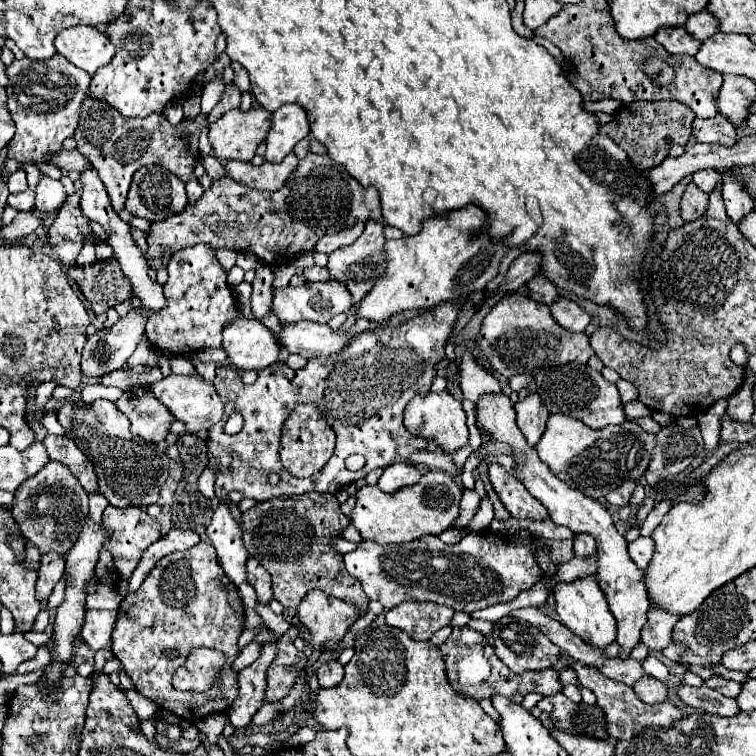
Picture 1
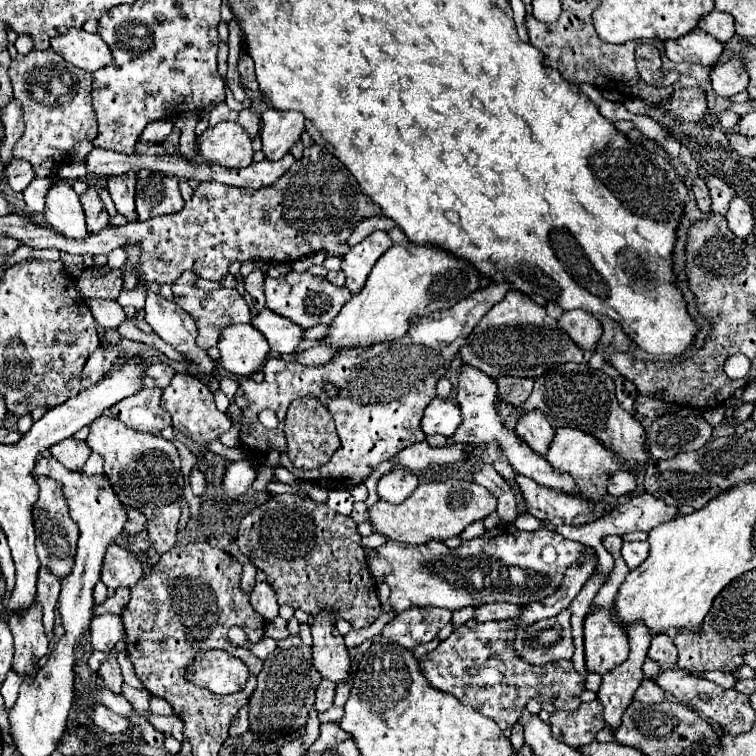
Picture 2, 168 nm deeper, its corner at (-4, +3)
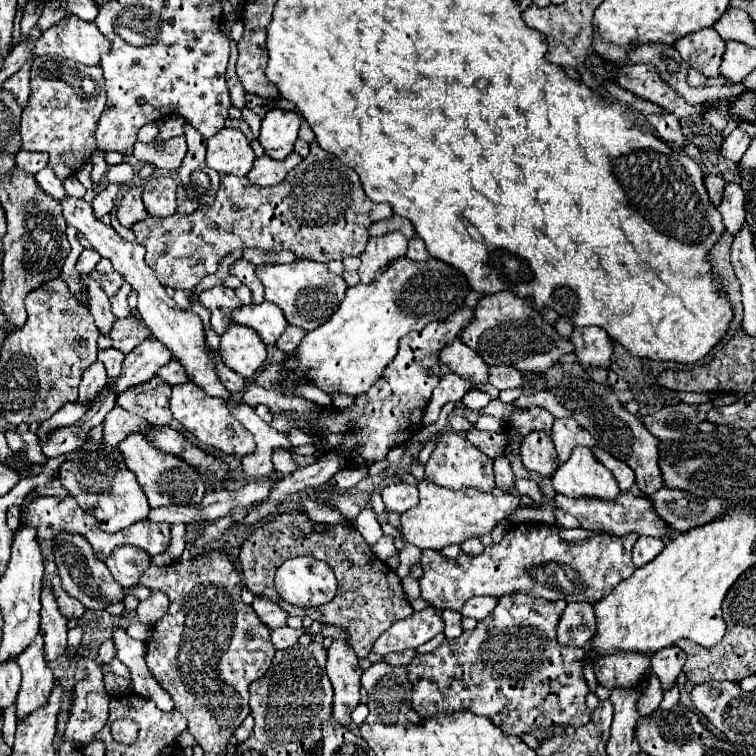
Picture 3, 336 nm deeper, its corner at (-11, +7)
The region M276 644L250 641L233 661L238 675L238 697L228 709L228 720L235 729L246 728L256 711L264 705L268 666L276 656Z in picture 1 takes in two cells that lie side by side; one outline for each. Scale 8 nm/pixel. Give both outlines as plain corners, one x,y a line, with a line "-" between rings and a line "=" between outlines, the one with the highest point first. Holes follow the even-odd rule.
250,641
246,647
241,648
241,653
233,661
233,667
236,672
242,671
242,669
252,666
256,659
259,658
260,653
263,651
263,644
258,641
=
263,644
263,651
252,666
246,667
238,675
238,697
228,709
228,720
235,729
246,728
256,711
264,705
268,666
276,656
276,644

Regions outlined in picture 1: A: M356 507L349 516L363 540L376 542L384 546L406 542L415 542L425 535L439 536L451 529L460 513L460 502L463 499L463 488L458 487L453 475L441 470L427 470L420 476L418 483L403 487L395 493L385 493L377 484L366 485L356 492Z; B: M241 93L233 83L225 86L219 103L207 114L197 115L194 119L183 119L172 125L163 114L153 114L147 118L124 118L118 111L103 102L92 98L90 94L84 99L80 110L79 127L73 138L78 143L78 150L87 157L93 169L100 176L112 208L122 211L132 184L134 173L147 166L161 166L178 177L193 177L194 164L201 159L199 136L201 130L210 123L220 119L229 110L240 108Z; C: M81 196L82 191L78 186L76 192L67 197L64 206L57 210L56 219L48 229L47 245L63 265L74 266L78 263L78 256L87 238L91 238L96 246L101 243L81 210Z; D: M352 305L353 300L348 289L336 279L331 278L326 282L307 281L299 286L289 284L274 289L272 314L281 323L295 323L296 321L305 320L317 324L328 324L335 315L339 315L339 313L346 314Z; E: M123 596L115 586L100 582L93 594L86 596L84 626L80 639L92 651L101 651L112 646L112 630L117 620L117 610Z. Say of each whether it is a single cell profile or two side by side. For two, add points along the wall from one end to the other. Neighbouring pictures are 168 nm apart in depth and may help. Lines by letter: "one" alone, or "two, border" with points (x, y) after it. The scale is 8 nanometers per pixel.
A: one
B: one
C: one
D: one
E: two, border (87, 610), (114, 609), (116, 611)

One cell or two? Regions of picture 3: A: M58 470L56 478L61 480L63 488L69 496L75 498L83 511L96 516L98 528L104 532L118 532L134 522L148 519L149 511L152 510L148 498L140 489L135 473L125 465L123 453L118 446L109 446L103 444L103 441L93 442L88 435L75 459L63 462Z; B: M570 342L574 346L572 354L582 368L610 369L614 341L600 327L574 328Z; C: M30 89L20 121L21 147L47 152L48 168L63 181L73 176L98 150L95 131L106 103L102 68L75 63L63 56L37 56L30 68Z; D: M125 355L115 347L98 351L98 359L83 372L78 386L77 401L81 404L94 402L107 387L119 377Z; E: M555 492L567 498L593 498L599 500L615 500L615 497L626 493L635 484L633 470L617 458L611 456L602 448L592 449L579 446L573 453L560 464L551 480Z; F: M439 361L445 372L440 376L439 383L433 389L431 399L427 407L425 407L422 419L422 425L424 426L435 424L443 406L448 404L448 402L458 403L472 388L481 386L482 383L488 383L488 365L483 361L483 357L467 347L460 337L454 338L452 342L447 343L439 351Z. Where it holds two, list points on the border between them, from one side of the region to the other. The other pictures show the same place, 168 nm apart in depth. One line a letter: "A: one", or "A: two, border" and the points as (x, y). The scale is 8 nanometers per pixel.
A: one
B: one
C: one
D: two, border (97, 359), (104, 366), (106, 372), (105, 384), (107, 386)
E: two, border (591, 449), (590, 451), (594, 457), (607, 468), (622, 492)
F: two, border (445, 370), (459, 373), (473, 387)

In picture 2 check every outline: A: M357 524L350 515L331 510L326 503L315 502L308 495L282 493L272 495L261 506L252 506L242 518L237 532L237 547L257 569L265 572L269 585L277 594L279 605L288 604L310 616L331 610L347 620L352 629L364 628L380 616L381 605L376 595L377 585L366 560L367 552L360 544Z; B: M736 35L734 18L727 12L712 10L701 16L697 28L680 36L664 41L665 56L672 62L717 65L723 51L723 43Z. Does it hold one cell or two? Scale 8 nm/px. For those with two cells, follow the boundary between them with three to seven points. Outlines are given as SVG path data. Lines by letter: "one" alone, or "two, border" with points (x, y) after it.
A: one
B: two, border (697, 28), (699, 27), (706, 31), (722, 43)

